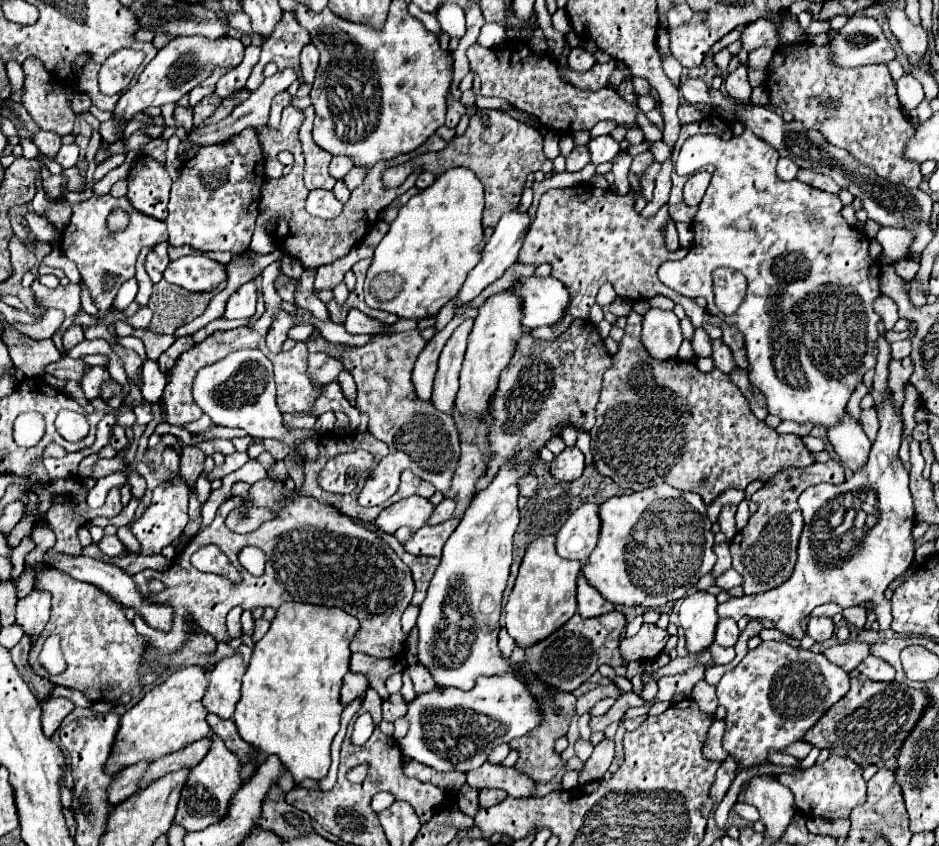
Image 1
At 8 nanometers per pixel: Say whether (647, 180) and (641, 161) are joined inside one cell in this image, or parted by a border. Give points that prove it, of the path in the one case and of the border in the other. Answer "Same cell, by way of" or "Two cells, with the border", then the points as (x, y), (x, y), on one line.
Two cells, with the border (639, 177), (641, 174), (644, 174), (649, 169), (649, 166), (651, 166), (651, 164), (655, 161)

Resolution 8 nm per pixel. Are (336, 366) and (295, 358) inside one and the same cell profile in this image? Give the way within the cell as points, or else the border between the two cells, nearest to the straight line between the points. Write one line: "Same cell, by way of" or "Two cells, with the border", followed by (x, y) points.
Two cells, with the border (309, 352), (309, 357), (307, 360), (309, 376), (311, 377), (311, 380), (315, 387), (321, 386)

